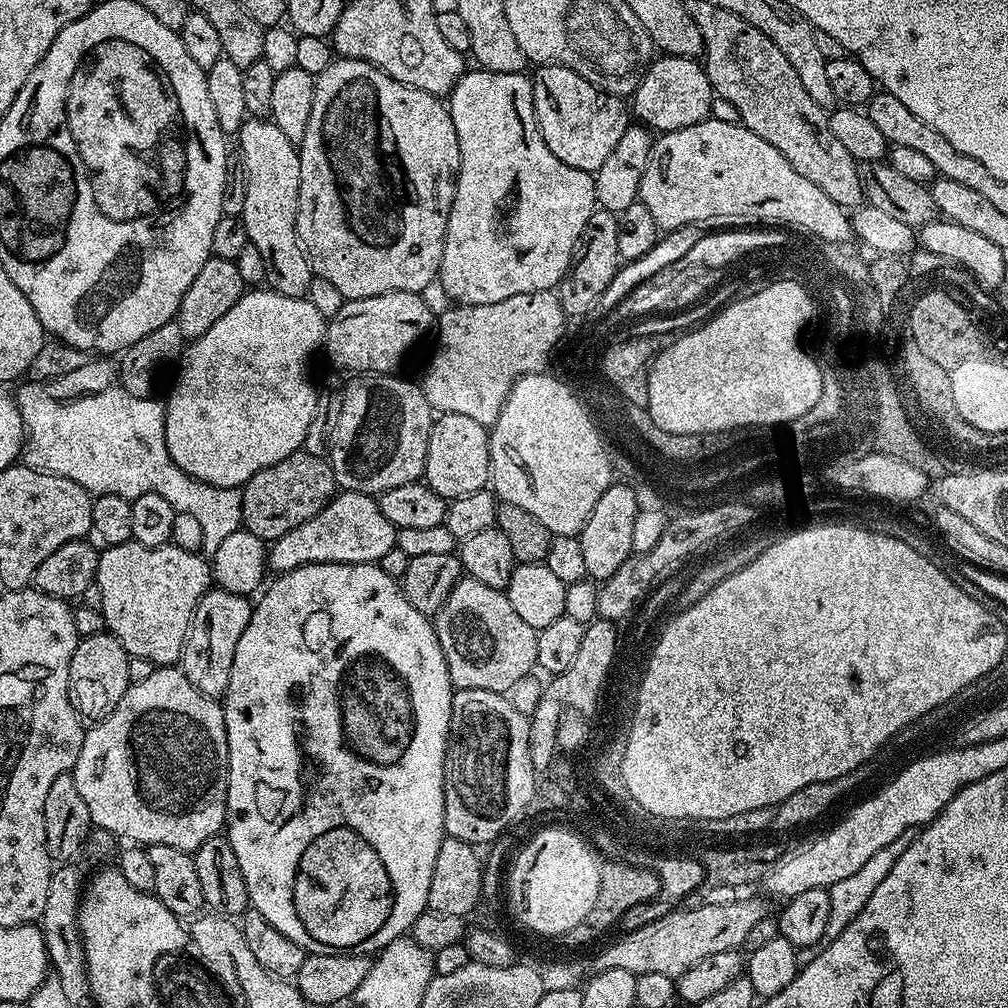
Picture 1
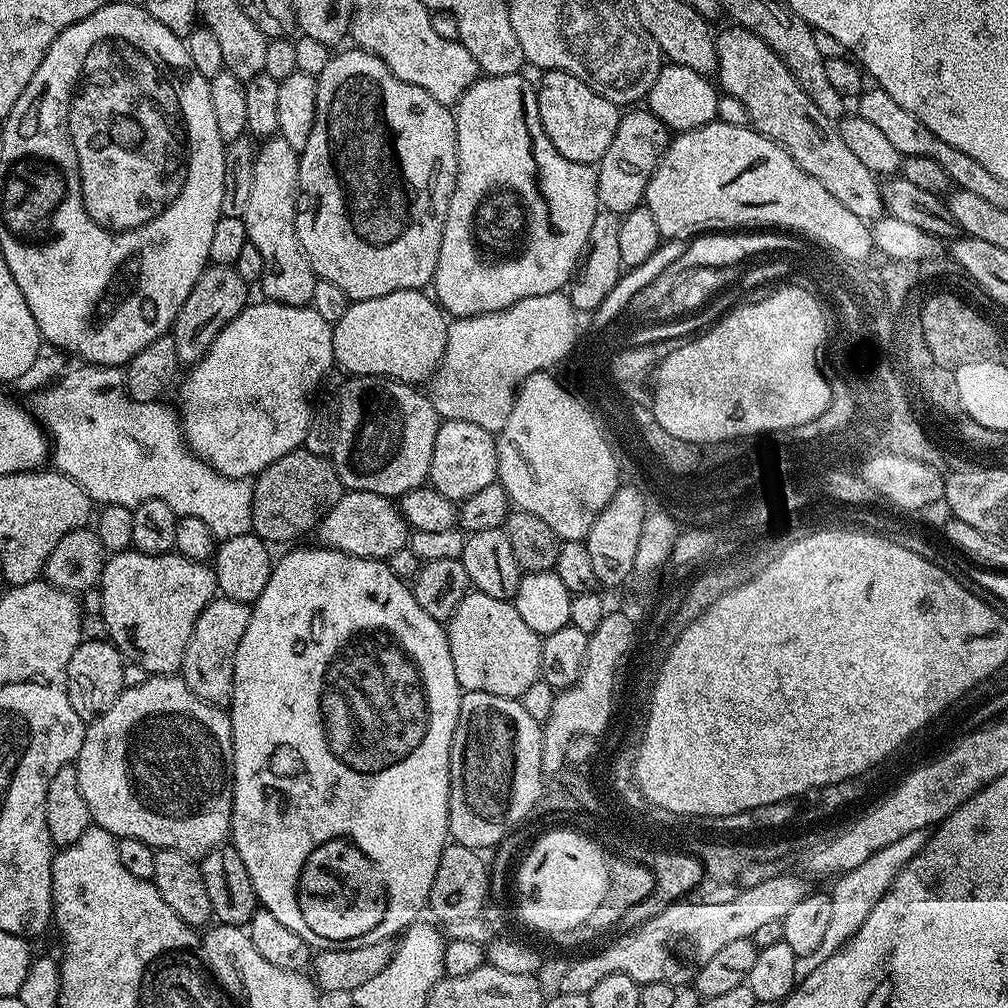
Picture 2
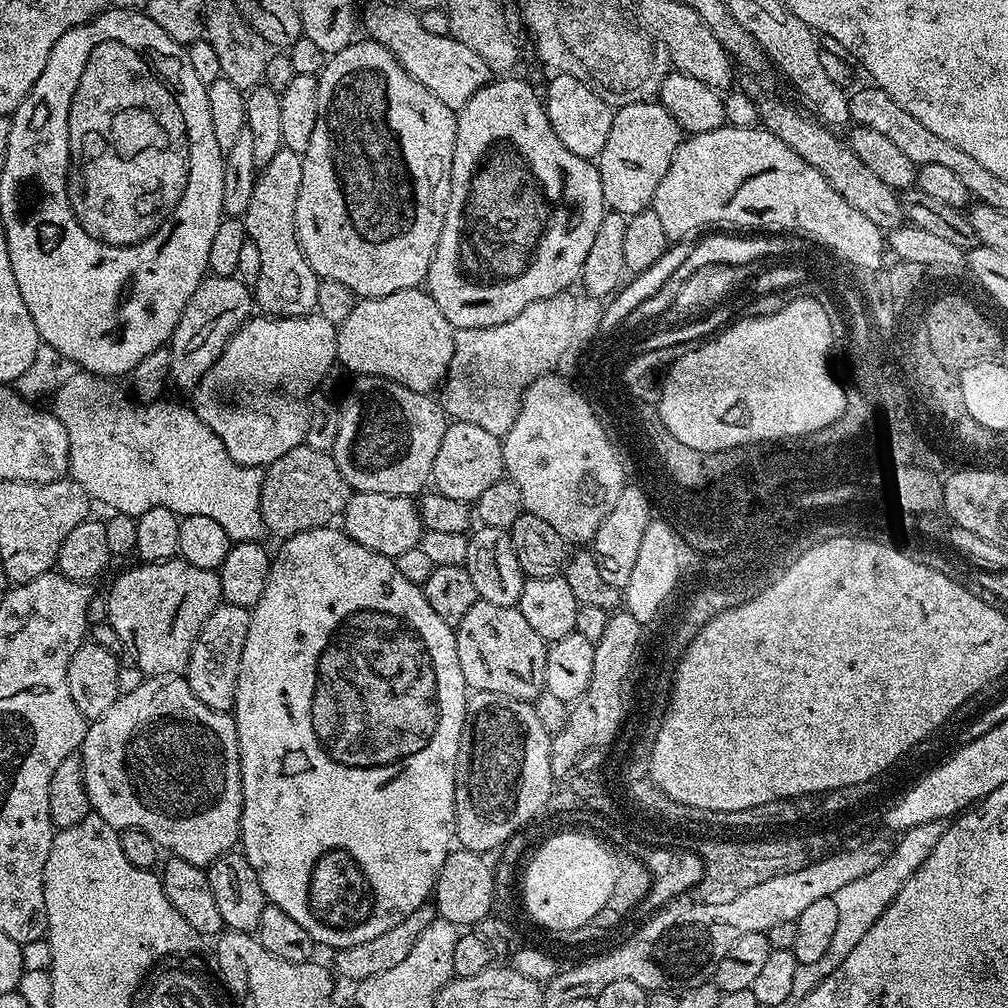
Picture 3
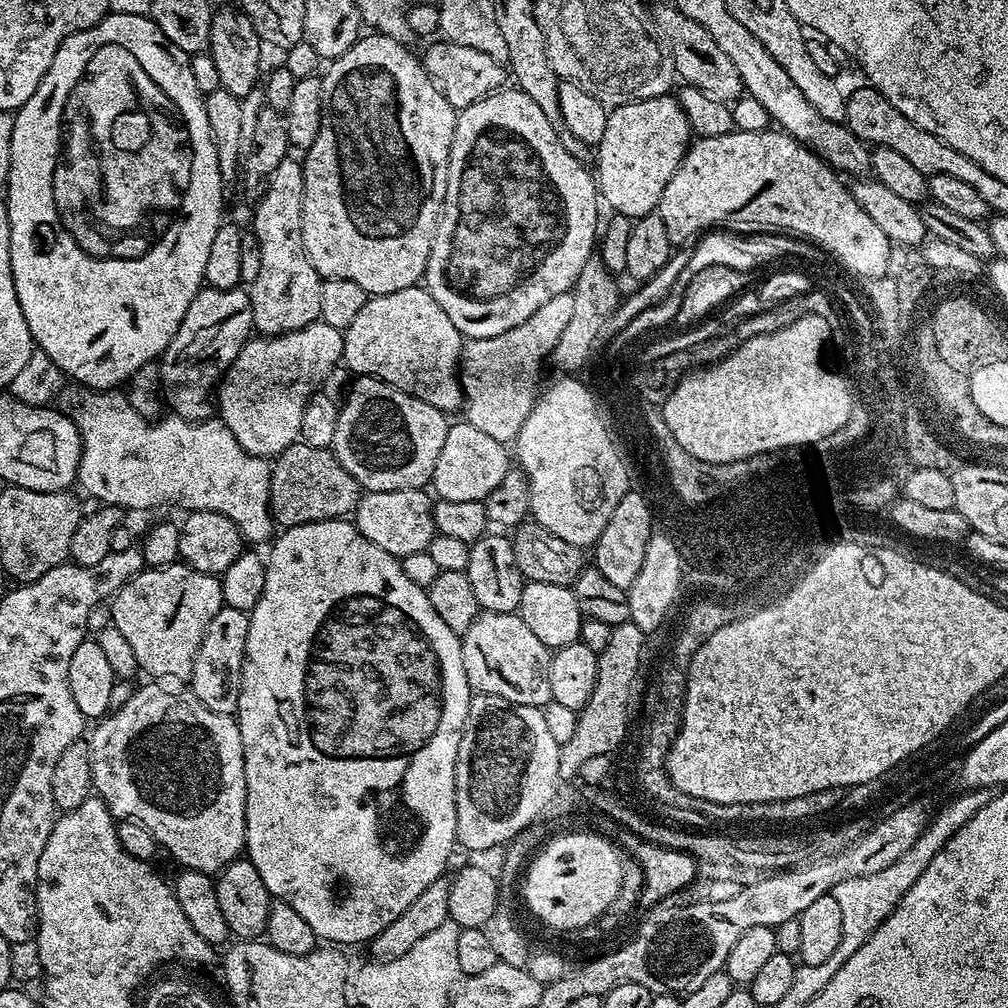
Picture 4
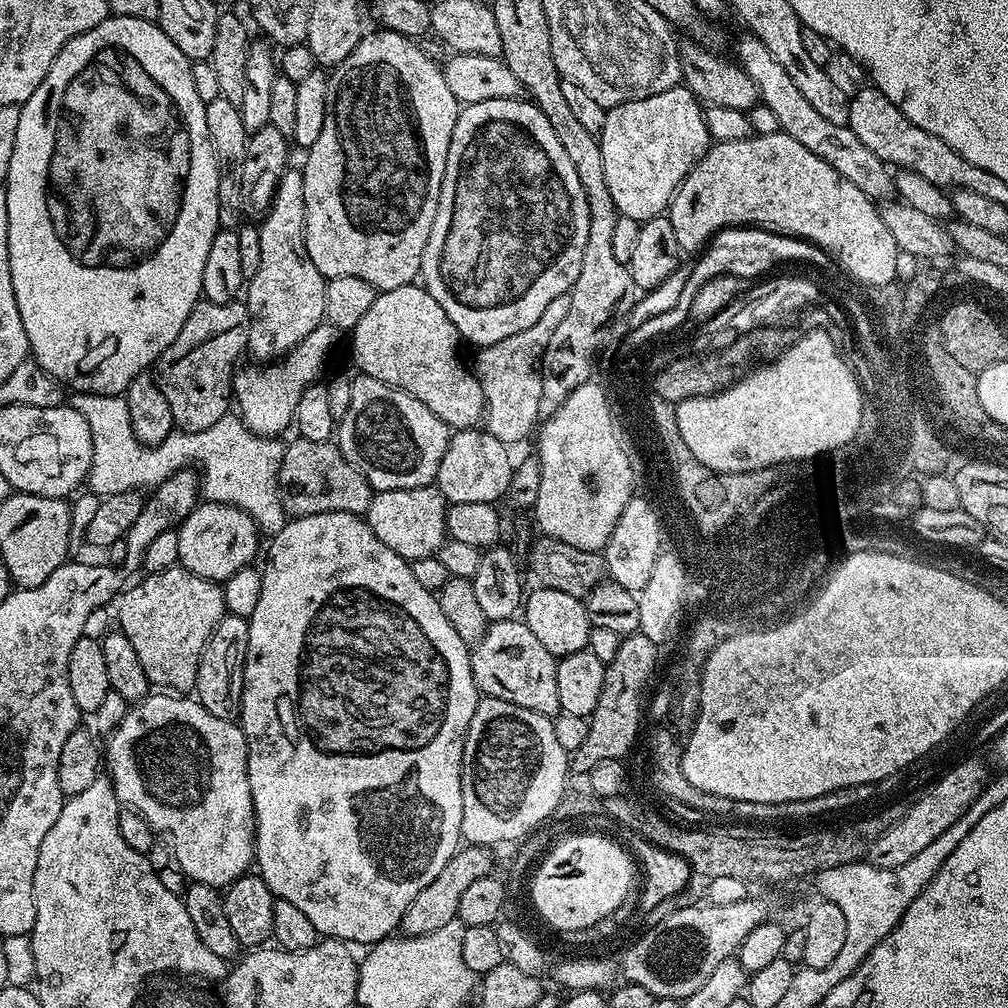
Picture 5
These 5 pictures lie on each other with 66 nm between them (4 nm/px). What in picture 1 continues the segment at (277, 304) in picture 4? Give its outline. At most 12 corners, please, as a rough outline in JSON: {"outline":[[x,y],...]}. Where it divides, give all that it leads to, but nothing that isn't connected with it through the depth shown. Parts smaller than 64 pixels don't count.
{"outline":[[270,118],[238,133],[248,243],[271,291],[307,297],[300,153]]}

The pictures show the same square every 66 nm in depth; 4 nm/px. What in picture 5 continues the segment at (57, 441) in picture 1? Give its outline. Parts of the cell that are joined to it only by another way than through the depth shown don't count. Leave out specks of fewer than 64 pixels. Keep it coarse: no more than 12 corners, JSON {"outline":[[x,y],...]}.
{"outline":[[81,392],[86,484],[155,490],[196,463],[205,501],[283,530],[285,445],[239,415],[141,444],[123,395]]}

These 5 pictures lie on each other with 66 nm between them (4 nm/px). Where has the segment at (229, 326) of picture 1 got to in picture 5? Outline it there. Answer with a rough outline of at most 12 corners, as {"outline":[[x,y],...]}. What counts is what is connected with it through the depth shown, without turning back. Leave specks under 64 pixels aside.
{"outline":[[318,325],[282,362],[233,375],[234,404],[251,432],[264,407],[291,410],[321,379],[337,329]]}

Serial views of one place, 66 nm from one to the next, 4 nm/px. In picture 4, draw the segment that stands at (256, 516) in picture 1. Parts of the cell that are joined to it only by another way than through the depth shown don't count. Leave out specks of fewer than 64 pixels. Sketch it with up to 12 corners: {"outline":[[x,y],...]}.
{"outline":[[329,448],[275,457],[273,521],[348,518],[360,483]]}

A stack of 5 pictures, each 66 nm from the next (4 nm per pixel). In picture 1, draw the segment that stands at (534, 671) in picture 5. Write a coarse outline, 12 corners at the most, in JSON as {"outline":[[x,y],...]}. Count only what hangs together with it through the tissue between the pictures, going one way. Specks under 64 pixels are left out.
{"outline":[[465,575],[434,627],[457,689],[508,694],[537,629]]}

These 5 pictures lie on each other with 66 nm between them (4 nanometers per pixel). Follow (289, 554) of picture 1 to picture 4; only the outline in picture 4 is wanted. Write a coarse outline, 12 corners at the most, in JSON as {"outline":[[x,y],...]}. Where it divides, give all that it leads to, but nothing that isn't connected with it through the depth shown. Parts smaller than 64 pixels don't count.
{"outline":[[424,488],[364,492],[356,528],[386,554],[438,535]]}

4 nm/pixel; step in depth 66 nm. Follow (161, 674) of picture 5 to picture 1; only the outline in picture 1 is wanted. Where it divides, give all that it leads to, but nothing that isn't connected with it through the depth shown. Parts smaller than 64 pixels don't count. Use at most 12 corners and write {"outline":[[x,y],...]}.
{"outline":[[100,552],[105,629],[172,666],[213,587],[200,552]]}

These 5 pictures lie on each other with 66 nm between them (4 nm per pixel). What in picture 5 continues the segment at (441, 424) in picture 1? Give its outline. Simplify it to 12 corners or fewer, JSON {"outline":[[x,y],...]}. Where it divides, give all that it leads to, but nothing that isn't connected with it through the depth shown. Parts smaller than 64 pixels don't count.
{"outline":[[479,427],[448,438],[434,481],[449,504],[496,504],[509,445]]}

